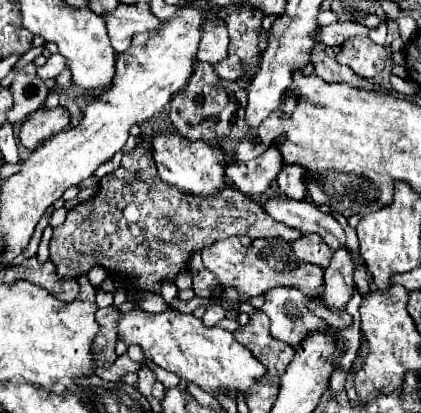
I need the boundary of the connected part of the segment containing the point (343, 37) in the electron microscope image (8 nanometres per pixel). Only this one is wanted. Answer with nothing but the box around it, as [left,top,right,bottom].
[319,21,373,47]

